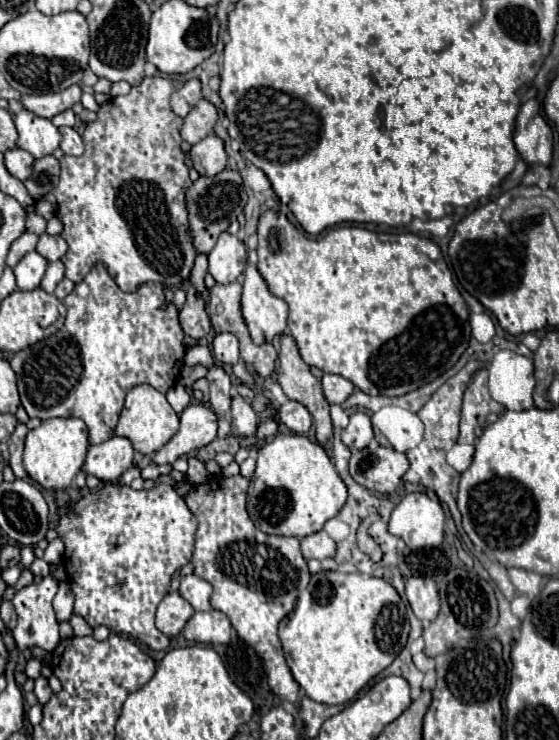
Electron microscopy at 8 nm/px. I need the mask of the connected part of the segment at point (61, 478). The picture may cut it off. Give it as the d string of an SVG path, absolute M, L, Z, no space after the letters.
M54 417L26 435L24 469L48 491L64 491L80 471L88 451L86 423L80 417Z

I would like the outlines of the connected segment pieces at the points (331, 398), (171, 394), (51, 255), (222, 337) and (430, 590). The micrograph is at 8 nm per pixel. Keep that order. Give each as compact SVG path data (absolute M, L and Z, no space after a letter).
M324 375L322 389L324 389L324 397L328 399L330 405L342 405L352 395L354 385L340 375Z
M174 385L168 393L166 393L166 397L168 397L168 403L172 405L172 409L176 411L176 413L182 413L186 407L188 407L188 403L190 403L190 393L186 391L186 387L184 385Z
M42 233L42 235L40 235L40 241L38 241L38 245L36 245L36 251L38 251L44 259L48 259L48 261L58 261L58 259L62 259L64 253L66 253L66 249L68 249L68 245L66 245L66 241L64 241L60 235L52 237L52 235L48 235L48 233Z
M218 333L212 341L214 345L214 359L218 363L228 363L234 365L240 357L238 357L238 339L232 333Z
M413 575L406 581L406 597L420 621L434 621L440 609L438 589L432 577Z

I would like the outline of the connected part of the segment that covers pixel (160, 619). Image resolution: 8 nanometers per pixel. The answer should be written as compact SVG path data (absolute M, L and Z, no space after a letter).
M168 593L156 611L156 627L166 635L166 637L174 637L180 635L184 625L188 623L188 619L192 617L194 609L188 601L184 601L180 597L180 593Z

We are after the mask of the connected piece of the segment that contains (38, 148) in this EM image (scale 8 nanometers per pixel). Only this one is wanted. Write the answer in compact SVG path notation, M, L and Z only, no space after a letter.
M22 109L14 121L18 129L18 147L28 151L34 159L52 155L58 149L62 137L58 129L50 123L50 119L36 117L30 111Z

